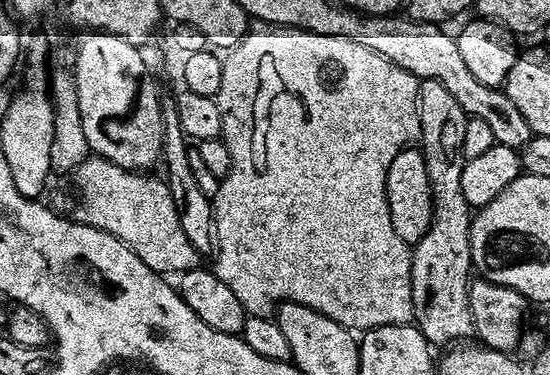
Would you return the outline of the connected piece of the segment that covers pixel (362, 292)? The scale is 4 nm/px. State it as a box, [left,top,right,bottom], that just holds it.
[211,28,421,330]

